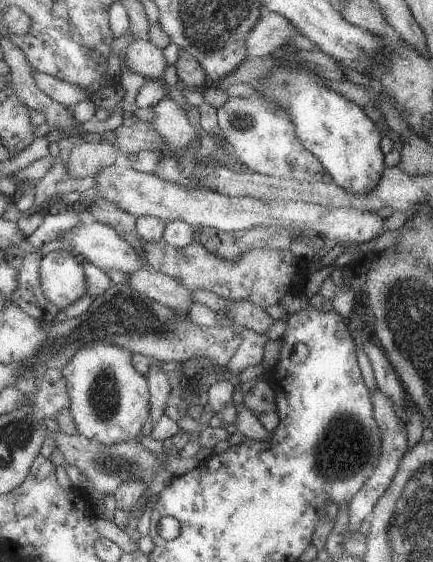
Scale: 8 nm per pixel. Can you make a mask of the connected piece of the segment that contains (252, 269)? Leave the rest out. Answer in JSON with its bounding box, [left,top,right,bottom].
[141,239,311,309]

